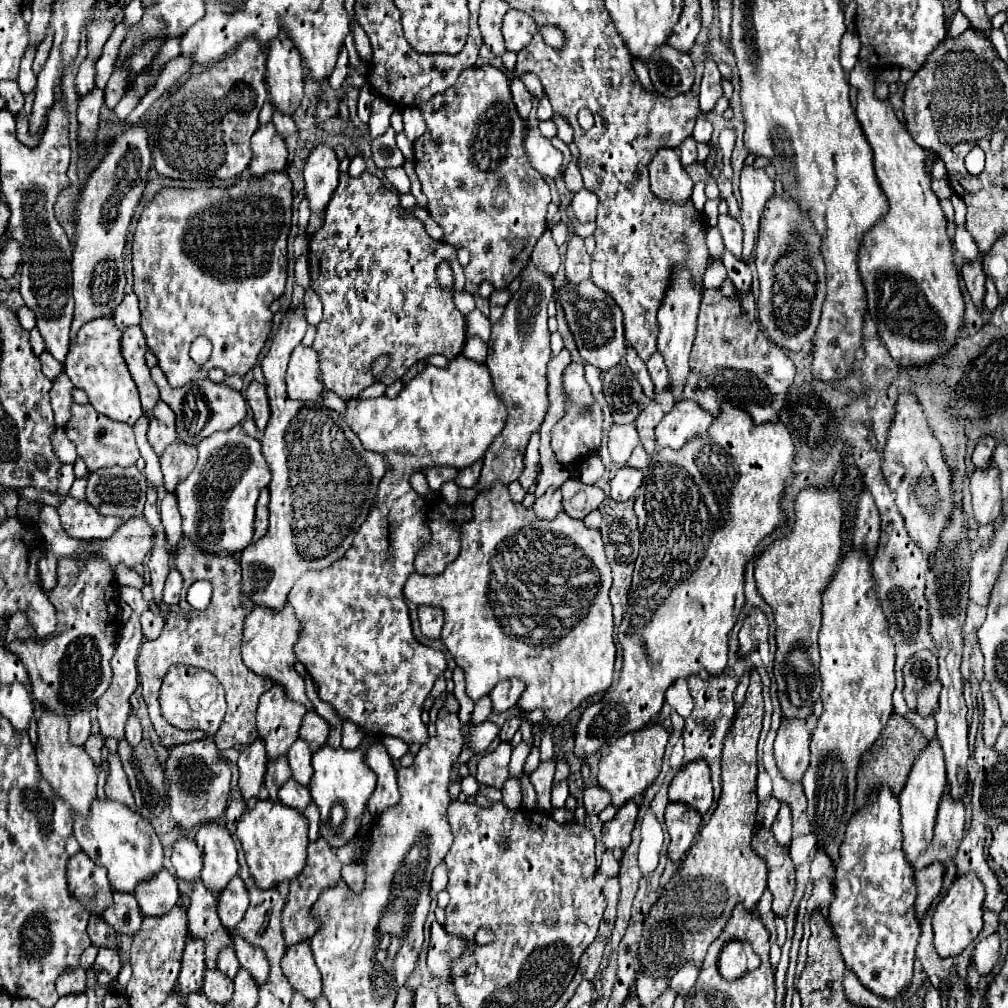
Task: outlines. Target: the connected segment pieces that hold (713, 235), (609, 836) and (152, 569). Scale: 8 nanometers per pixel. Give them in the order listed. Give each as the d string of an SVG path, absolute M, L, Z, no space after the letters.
M708 228L708 232L706 232L706 244L708 244L708 250L710 250L712 256L720 256L722 254L724 244L722 244L718 228Z
M628 800L624 806L620 806L616 816L602 828L604 846L606 848L628 848L630 834L636 824L636 816L638 816L636 800Z
M152 552L150 562L148 562L148 572L150 572L150 586L154 590L154 598L162 598L162 588L164 580L170 572L170 556L168 552Z

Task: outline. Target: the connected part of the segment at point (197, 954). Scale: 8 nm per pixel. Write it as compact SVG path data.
M188 938L184 956L182 956L182 970L178 976L176 990L178 994L190 994L192 990L200 990L200 982L204 978L204 940L202 938Z

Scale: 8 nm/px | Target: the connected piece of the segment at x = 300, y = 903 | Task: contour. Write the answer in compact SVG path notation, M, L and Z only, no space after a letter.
M318 838L316 842L310 842L308 844L306 866L290 882L290 894L286 898L286 906L284 906L284 912L282 912L282 928L284 928L286 946L298 944L298 942L310 938L312 934L316 934L316 930L320 928L320 922L316 918L312 918L312 906L316 904L322 890L334 888L336 882L340 882L340 880L342 880L342 862L338 860L336 852L324 842L324 838Z

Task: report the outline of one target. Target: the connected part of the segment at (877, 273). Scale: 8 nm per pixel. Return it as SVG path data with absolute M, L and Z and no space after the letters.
M858 60L848 74L848 82L858 90L856 116L860 120L866 140L872 146L876 176L890 204L890 210L884 214L884 218L880 218L880 222L872 226L872 230L866 232L858 248L858 270L868 296L868 312L876 320L878 334L886 344L890 356L894 360L908 358L916 366L950 350L956 342L956 334L960 332L964 318L964 300L958 286L958 270L952 258L952 240L946 232L948 222L936 194L930 188L930 176L924 166L926 152L906 132L906 126L894 114L890 102L878 100L874 94L874 68L868 62Z

